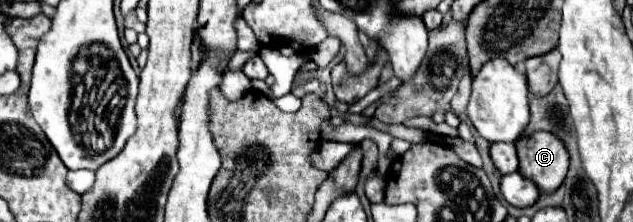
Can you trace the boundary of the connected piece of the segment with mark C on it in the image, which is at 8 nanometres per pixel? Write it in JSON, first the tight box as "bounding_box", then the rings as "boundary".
{"bounding_box":[517,132,569,192],"boundary":[[[533,132],[517,140],[519,174],[533,180],[541,192],[555,192],[565,180],[569,152],[561,138],[549,132]]]}

